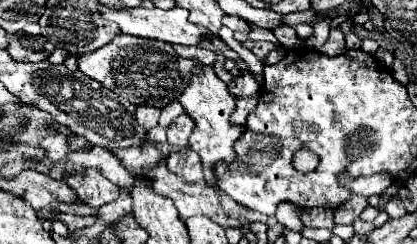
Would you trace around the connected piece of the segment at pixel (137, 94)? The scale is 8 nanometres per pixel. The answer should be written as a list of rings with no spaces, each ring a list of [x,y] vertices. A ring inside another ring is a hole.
[[[119,34],[109,44],[81,54],[77,58],[77,68],[101,82],[103,86],[109,86],[113,92],[117,92],[121,98],[129,100],[131,104],[147,104],[147,106],[167,106],[167,102],[173,102],[179,98],[179,94],[187,88],[191,68],[195,66],[193,60],[181,58],[175,54],[173,46],[159,40]]]

